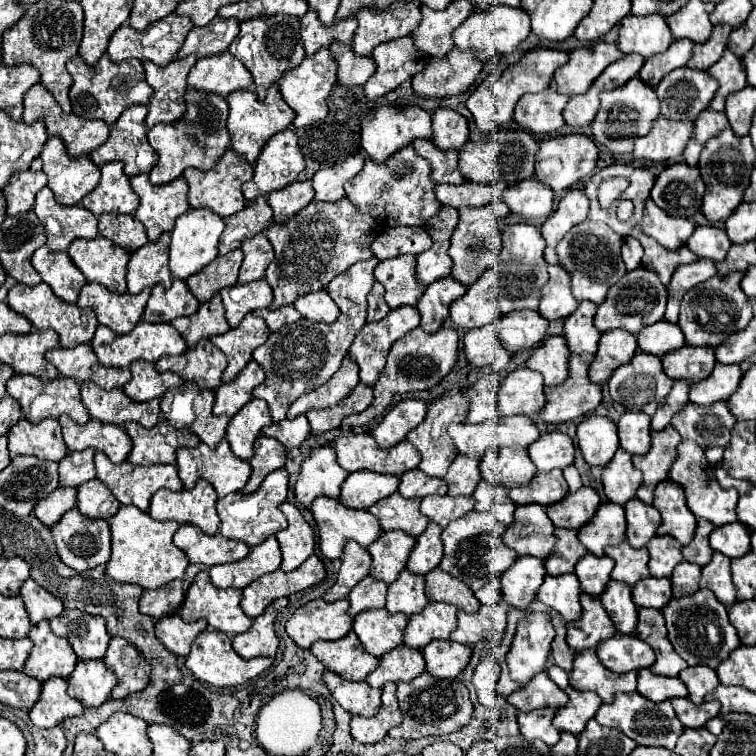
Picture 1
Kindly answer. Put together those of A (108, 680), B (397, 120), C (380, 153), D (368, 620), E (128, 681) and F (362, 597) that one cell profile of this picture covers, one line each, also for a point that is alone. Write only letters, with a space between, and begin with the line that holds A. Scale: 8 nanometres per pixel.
A
B C
D
E
F

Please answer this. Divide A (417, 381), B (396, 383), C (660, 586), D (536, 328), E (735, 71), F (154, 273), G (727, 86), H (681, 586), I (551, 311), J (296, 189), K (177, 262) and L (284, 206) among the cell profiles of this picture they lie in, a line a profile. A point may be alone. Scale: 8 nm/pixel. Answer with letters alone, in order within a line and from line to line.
A B
C
D
E G
F
H
I
J L
K

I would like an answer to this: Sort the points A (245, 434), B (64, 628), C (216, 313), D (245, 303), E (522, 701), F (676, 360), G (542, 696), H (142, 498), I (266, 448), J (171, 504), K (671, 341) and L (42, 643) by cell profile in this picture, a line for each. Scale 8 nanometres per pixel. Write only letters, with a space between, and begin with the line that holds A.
A
B
C
D
E G
F
H
I
J
K
L

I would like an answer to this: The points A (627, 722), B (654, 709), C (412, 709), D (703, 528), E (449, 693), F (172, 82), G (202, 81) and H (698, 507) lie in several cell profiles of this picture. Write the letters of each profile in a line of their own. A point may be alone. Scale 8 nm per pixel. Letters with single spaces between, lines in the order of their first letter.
A B
C E
D
F
G
H

